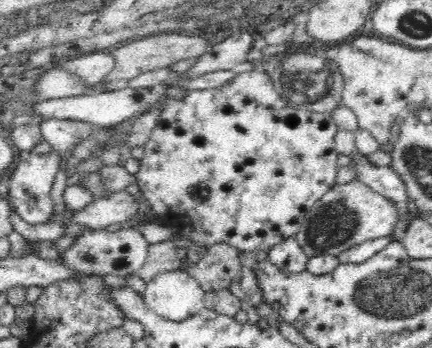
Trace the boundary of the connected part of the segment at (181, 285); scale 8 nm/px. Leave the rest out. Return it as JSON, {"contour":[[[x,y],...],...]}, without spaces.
{"contour":[[[185,271],[159,273],[146,283],[144,301],[148,308],[170,321],[182,321],[205,308],[205,291]]]}

